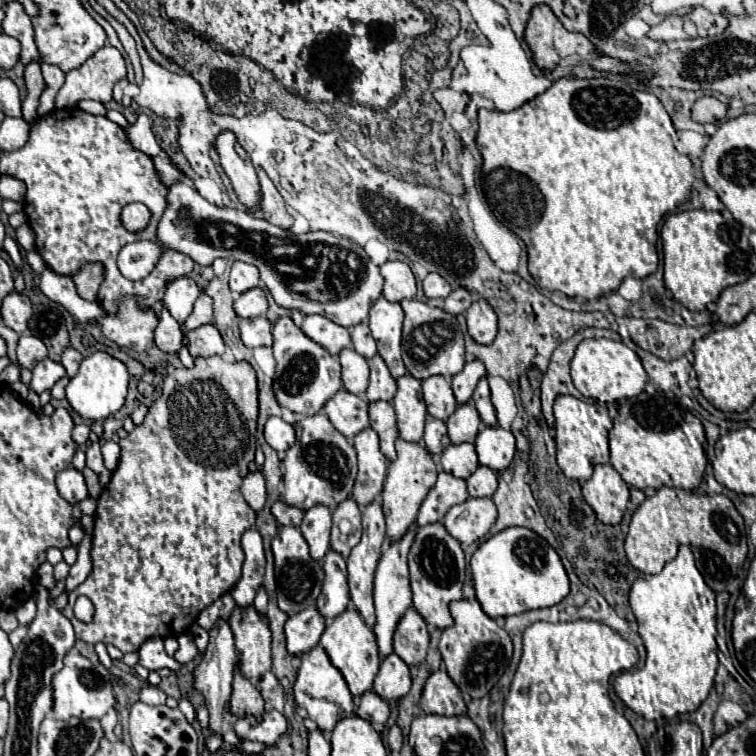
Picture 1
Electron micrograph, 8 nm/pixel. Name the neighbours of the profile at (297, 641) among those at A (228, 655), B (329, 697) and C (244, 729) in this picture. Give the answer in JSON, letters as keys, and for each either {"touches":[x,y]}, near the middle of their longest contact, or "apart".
{"A":"apart","B":{"touches":[309,649]},"C":"apart"}

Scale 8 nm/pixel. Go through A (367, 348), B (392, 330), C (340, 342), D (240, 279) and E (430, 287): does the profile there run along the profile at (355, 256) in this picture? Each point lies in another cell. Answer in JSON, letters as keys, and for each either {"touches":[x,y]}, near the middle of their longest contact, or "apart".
{"A":{"touches":[358,323]},"B":{"touches":[370,308]},"C":{"touches":[328,319]},"D":{"touches":[252,265]},"E":"apart"}

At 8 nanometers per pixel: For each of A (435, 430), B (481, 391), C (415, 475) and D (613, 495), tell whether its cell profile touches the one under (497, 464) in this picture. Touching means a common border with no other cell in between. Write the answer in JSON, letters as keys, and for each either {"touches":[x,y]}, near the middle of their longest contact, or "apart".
{"A":"apart","B":{"touches":[489,425]},"C":"apart","D":"apart"}

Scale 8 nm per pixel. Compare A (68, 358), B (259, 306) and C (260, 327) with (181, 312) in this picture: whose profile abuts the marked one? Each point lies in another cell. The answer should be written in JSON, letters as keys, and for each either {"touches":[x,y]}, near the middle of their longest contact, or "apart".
{"A":"apart","B":"apart","C":"apart"}

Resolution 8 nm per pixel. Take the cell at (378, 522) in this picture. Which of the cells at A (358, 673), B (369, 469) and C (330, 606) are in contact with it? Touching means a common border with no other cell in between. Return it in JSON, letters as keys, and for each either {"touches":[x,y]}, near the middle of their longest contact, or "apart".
{"A":{"touches":[361,616]},"B":{"touches":[369,503]},"C":{"touches":[347,582]}}

